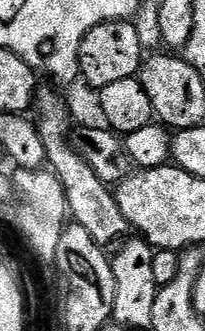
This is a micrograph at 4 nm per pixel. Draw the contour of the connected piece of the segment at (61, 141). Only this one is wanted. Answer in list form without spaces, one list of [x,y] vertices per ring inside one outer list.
[[[39,90],[36,95],[37,111],[36,126],[44,141],[46,162],[60,185],[64,185],[69,218],[77,226],[84,228],[88,237],[92,237],[92,241],[96,241],[102,251],[117,253],[126,246],[126,240],[131,238],[130,222],[128,217],[124,217],[124,213],[120,213],[118,196],[112,190],[111,184],[100,181],[100,177],[96,177],[96,173],[89,167],[88,161],[77,155],[74,146],[68,142],[72,122],[70,123],[70,111],[66,108],[65,101],[54,91]]]

